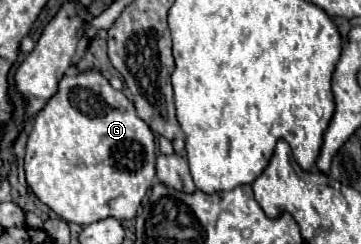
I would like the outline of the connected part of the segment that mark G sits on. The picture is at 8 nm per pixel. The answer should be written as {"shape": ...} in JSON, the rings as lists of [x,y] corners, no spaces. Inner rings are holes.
{"shape":[[[99,71],[63,77],[57,95],[53,95],[37,115],[29,133],[25,177],[35,197],[67,223],[85,227],[107,217],[119,221],[133,219],[155,181],[155,135],[149,125],[141,121],[133,103],[121,91],[113,89]]]}

